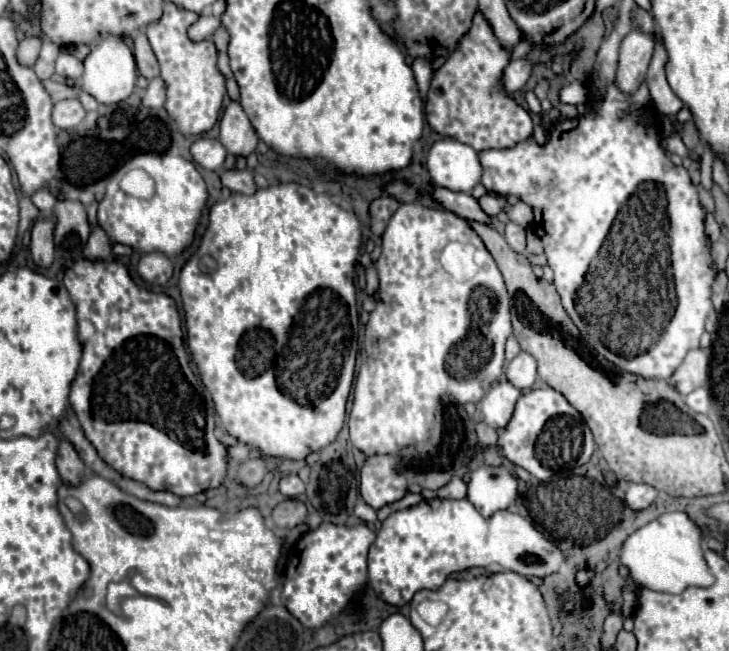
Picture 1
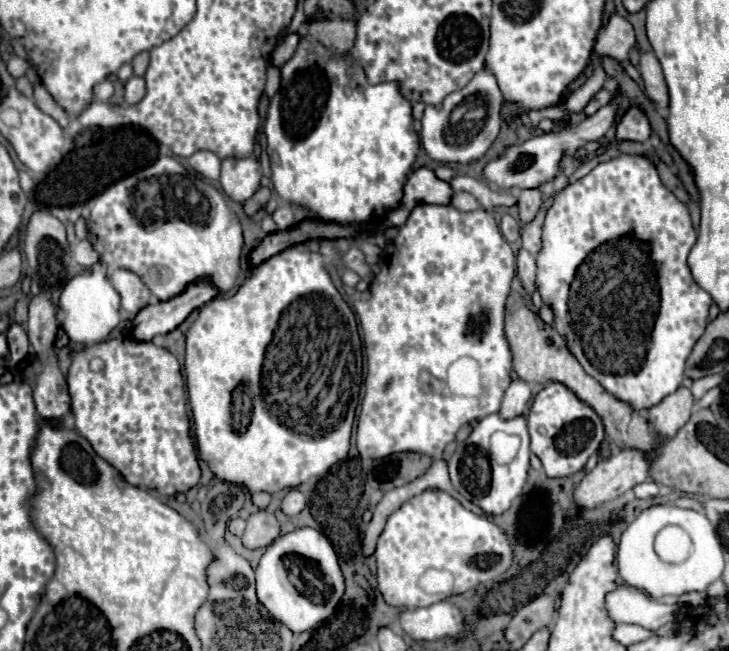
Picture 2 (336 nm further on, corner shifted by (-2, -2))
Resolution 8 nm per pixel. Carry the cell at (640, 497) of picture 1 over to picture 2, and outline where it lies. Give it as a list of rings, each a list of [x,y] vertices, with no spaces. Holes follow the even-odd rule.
[[[644,481],[644,483],[634,487],[634,495],[638,499],[652,499],[658,495],[658,485],[654,481]]]

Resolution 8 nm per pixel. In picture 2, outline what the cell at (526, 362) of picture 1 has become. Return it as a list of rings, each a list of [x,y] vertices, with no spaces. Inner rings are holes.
[[[514,379],[510,383],[510,387],[506,389],[506,393],[504,393],[502,407],[500,407],[500,415],[504,419],[522,415],[526,411],[526,405],[528,405],[530,397],[532,397],[530,385],[526,381],[522,381],[522,379]]]

